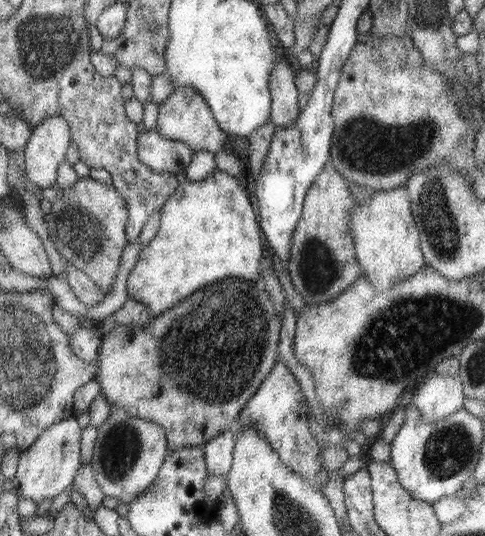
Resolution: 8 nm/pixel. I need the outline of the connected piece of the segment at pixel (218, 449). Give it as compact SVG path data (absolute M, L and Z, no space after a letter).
M233 429L225 430L214 440L204 446L204 454L208 474L220 475L228 480L228 473L232 470L234 462L234 449L236 434Z

